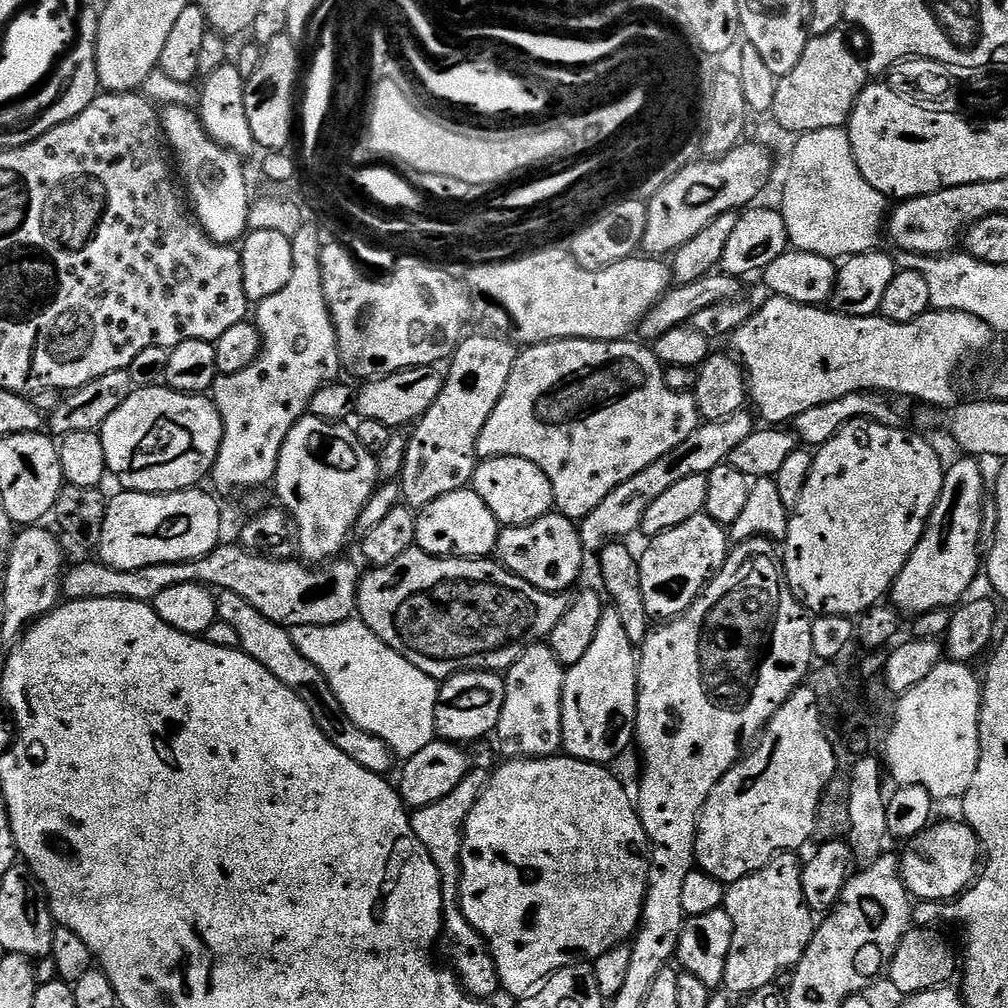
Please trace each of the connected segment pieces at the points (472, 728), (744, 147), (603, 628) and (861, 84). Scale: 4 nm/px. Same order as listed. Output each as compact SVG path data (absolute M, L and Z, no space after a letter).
M460 672L440 684L440 697L436 703L436 735L441 741L457 746L467 740L491 737L504 705L504 676L495 672Z
M741 142L719 159L697 160L674 174L647 201L648 217L642 248L649 257L671 257L722 214L747 209L755 201L752 199L773 179L774 157L757 142Z
M605 607L602 622L598 622L598 630L594 634L594 642L590 642L590 650L586 650L586 655L573 666L567 669L564 674L564 689L562 690L562 745L563 751L572 756L575 760L585 760L591 764L611 765L611 760L616 760L624 751L627 750L628 744L633 743L636 735L636 693L638 691L638 648L630 642L626 635L626 630L622 626L622 618L618 618L615 608Z
M837 30L825 36L812 36L806 50L802 50L802 58L798 58L798 66L777 79L770 116L783 126L785 133L803 134L847 125L856 99L870 83L870 73L865 61L848 49L842 33Z

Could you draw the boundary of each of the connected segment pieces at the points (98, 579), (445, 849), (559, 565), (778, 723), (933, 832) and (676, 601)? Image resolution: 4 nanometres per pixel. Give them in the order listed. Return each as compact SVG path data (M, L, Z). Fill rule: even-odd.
M221 543L210 554L197 560L187 560L181 564L159 564L158 566L142 566L133 572L123 572L117 568L110 568L103 562L96 564L76 564L67 569L62 581L62 596L65 601L70 600L143 600L151 602L162 594L162 590L170 590L170 586L183 584L203 584L220 592L238 594L254 610L258 610L265 618L289 630L298 626L334 626L338 622L353 619L356 612L356 595L362 575L361 569L356 569L345 558L337 558L327 566L309 566L296 560L268 560L267 555L249 552L243 546L235 543Z
M473 767L464 780L458 782L458 786L450 790L450 794L446 794L446 798L425 808L415 809L410 816L418 842L422 842L434 866L438 866L440 871L440 885L444 891L443 931L446 933L446 940L448 936L449 942L452 943L453 954L468 967L468 972L459 973L460 987L476 1000L485 1002L491 1001L494 993L501 991L500 979L496 973L496 963L492 953L488 950L488 943L478 930L474 930L474 926L470 926L470 922L466 922L466 914L462 914L460 909L460 847L466 818L470 810L474 810L474 802L478 802L489 779L487 771L484 773L482 769Z
M549 514L522 526L501 527L494 556L506 571L530 582L532 588L557 594L569 591L567 588L579 578L586 559L579 527L559 514Z
M806 686L797 688L774 714L755 745L757 748L752 753L749 751L716 783L704 803L696 825L696 864L699 871L710 874L727 886L762 870L775 856L795 853L795 848L813 839L820 799L827 784L838 773L838 752L827 740L825 729L826 723L819 714L814 690Z
M939 822L933 823L931 827L927 829L923 834L916 837L915 840L911 841L908 853L901 858L900 864L898 863L898 872L902 877L905 884L908 885L909 893L921 896L924 900L940 900L939 902L951 902L956 899L957 896L963 896L966 889L977 879L978 867L976 868L976 863L981 863L982 860L982 849L980 847L980 840L976 836L976 832L968 825L966 822L959 822L960 824L939 824Z
M706 514L674 526L661 536L647 541L648 549L639 553L640 589L646 606L646 614L656 622L668 622L691 606L699 598L708 581L726 562L730 551L730 536L725 525L714 522Z

